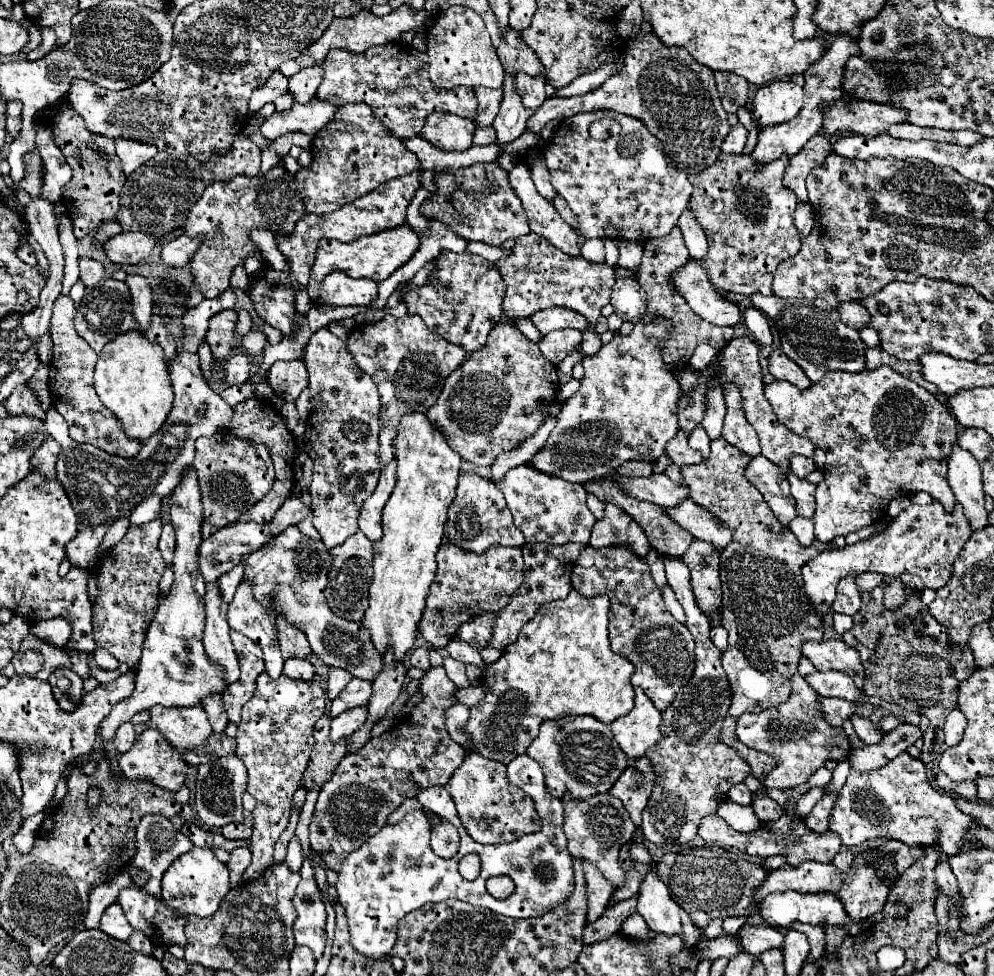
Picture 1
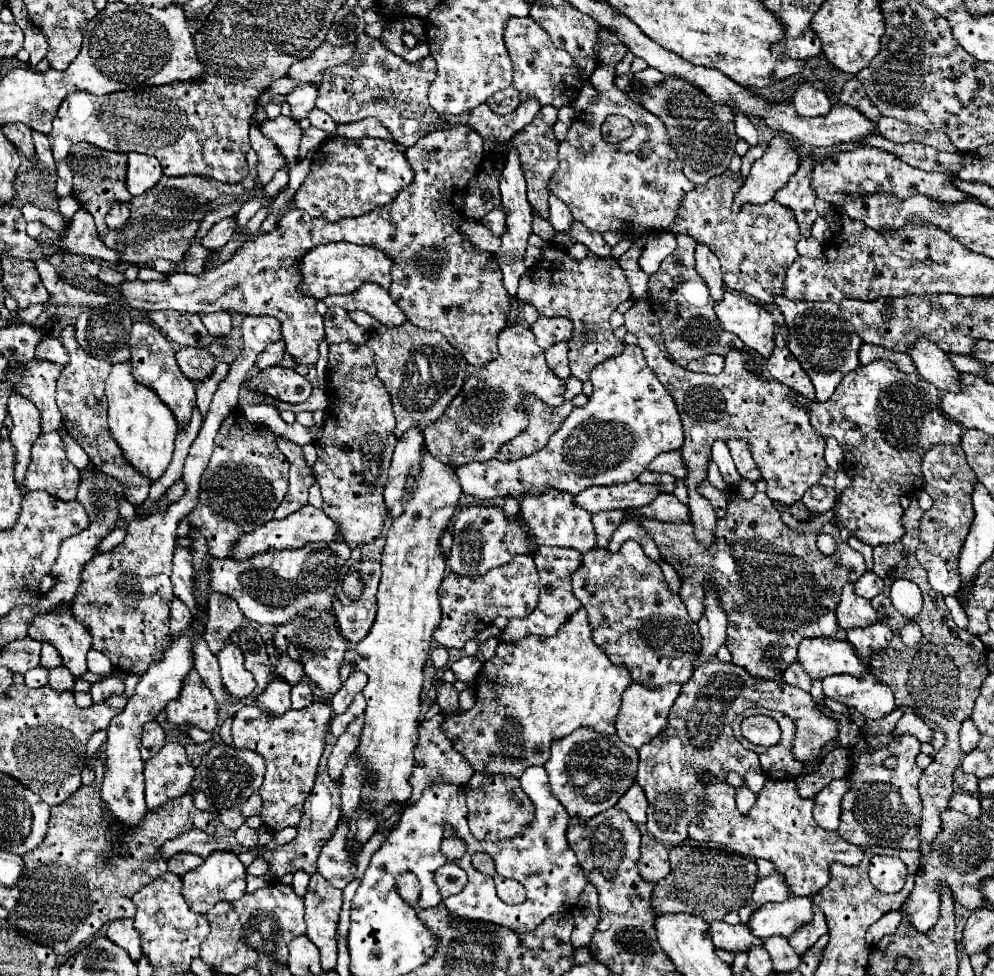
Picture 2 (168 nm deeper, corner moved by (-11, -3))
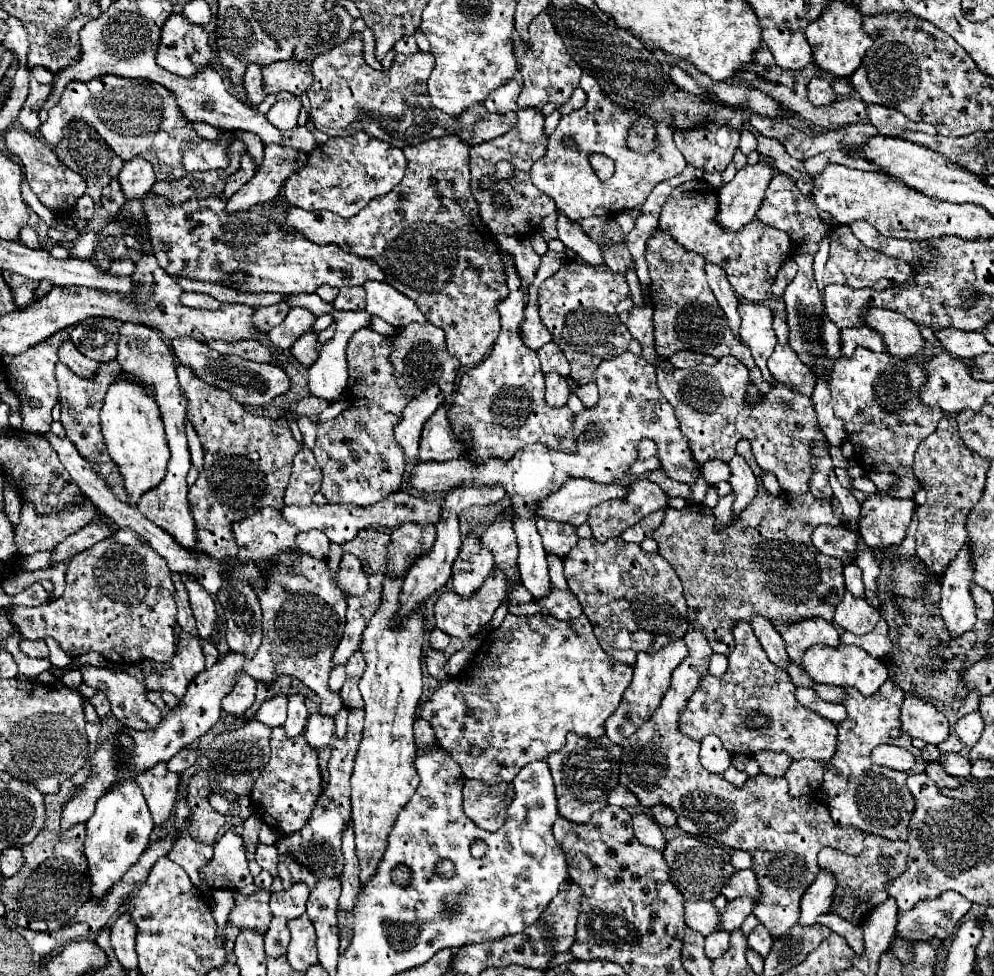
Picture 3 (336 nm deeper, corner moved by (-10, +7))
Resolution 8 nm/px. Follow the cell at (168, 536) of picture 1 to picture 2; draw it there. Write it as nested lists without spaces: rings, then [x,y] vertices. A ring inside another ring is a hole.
[[[176,546],[174,550],[174,570],[172,570],[172,588],[174,594],[188,604],[188,608],[194,608],[192,598],[192,558],[188,558],[188,548]]]

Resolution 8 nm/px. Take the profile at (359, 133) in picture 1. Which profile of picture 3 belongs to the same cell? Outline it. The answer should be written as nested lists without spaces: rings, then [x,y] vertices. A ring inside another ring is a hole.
[[[363,132],[335,140],[329,138],[309,154],[307,166],[285,182],[285,198],[291,206],[303,210],[329,210],[349,218],[373,198],[389,194],[403,180],[405,170],[405,154],[399,148],[391,148],[387,142],[371,140],[371,136],[363,136]]]

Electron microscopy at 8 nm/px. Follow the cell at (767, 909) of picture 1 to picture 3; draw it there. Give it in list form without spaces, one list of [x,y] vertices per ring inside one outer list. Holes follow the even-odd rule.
[[[739,898],[739,900],[731,900],[723,914],[719,916],[719,930],[723,932],[733,932],[735,928],[741,928],[743,920],[753,912],[753,902],[747,898]]]

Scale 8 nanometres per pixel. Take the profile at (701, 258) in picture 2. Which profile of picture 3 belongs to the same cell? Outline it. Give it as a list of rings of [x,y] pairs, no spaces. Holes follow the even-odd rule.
[[[707,264],[705,270],[707,270],[707,282],[709,282],[709,286],[711,286],[711,290],[713,290],[713,294],[715,294],[717,302],[719,302],[719,306],[723,308],[723,312],[725,312],[725,316],[727,316],[727,322],[729,322],[729,326],[731,326],[731,332],[735,334],[737,340],[741,340],[741,338],[739,338],[741,316],[739,316],[739,312],[737,312],[739,298],[737,298],[737,294],[733,292],[733,288],[731,288],[731,284],[729,284],[729,280],[727,280],[727,274],[725,274],[717,264]]]

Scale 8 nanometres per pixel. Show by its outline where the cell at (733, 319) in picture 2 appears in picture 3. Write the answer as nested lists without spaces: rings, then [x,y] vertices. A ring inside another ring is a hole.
[[[747,302],[739,304],[739,314],[743,318],[739,330],[741,340],[751,350],[753,360],[761,370],[763,378],[772,385],[774,380],[767,368],[767,358],[773,354],[773,348],[777,344],[775,332],[771,328],[773,314],[763,304],[747,304]]]

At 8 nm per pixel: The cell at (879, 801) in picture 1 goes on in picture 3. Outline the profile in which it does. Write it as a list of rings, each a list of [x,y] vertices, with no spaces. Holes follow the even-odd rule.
[[[887,680],[879,692],[873,696],[863,696],[857,688],[845,688],[845,700],[841,702],[847,708],[847,718],[835,724],[837,726],[837,752],[825,766],[823,776],[823,788],[829,796],[829,812],[835,824],[839,826],[855,826],[863,834],[877,834],[889,840],[905,840],[907,838],[907,826],[913,816],[913,796],[905,784],[909,772],[897,772],[891,768],[875,766],[871,762],[871,750],[879,744],[893,744],[901,746],[917,760],[921,758],[921,750],[917,750],[911,744],[909,734],[901,734],[899,738],[889,738],[887,732],[891,728],[899,728],[899,712],[901,704],[905,700],[903,690]]]

